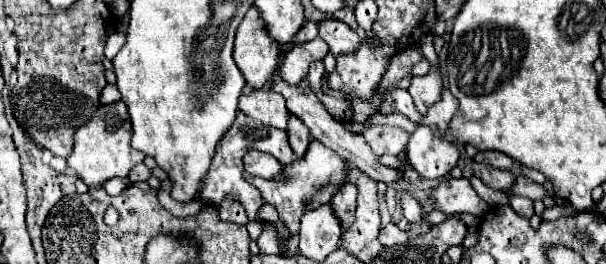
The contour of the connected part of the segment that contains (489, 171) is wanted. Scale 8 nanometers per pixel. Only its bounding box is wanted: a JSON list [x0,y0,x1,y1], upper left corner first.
[471,162,515,192]

